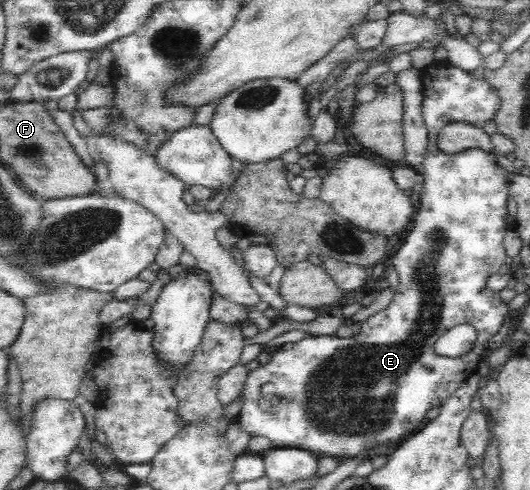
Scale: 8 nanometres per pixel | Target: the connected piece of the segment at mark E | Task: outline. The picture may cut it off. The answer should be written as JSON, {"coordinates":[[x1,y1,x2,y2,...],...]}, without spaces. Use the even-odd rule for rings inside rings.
{"coordinates":[[429,65,421,71,421,76,425,95,422,118,429,134,429,145,427,159,419,172,424,190,419,195,420,203,416,204,413,229,393,256,399,285,385,309,358,322,357,334,345,338,335,334,309,334,301,341,279,345,267,363,247,373,241,391,241,408,234,421,251,437,267,437,273,448,299,448,333,457,355,457,361,451,403,441,411,431,423,425,421,422,427,411,445,403,463,379,477,372,481,362,479,353,510,319,507,304,488,289,489,277,497,275,506,264,504,235,508,231,510,175,497,163,494,155,481,148,447,154,437,146,437,134,452,121,466,121,483,128,492,120,499,107,497,92,489,84,473,78,468,71,451,65],[461,324,475,328,476,340,471,351,458,358,440,356,434,350,434,343,449,329],[277,379,291,385,291,399,283,397,273,411,265,411,259,405,261,389]]}

